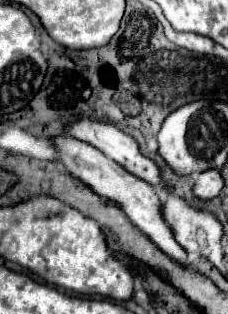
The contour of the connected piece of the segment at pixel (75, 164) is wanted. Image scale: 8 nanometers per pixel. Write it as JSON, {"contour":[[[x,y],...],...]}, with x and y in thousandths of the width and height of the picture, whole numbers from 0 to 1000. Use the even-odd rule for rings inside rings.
{"contour":[[[259,433],[259,439],[241,439],[241,465],[250,465],[259,484],[268,484],[268,522],[276,522],[329,567],[346,567],[355,580],[373,580],[417,618],[434,618],[434,624],[452,624],[452,631],[469,631],[469,637],[513,643],[513,656],[557,682],[557,694],[575,701],[575,713],[601,720],[627,745],[645,745],[654,764],[662,764],[706,803],[724,803],[750,828],[768,828],[768,834],[785,834],[785,841],[820,847],[820,803],[768,771],[768,752],[759,752],[741,713],[732,713],[724,694],[715,694],[706,631],[697,631],[689,605],[680,605],[654,580],[636,580],[636,573],[618,573],[618,567],[566,554],[566,548],[557,548],[539,529],[522,529],[504,510],[469,503],[469,497],[443,490],[425,471],[408,471],[408,465],[382,459],[382,452],[355,452],[355,446],[338,446],[338,439]]]}

